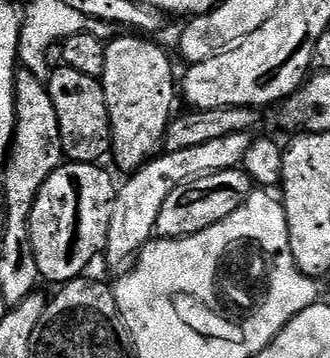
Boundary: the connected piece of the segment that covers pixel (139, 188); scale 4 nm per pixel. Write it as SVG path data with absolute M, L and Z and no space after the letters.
M247 132L226 134L222 138L202 142L200 146L190 146L189 149L177 152L164 152L149 160L143 168L131 173L125 179L128 181L119 185L112 207L106 256L116 264L122 263L123 260L131 261L140 249L153 239L158 210L162 210L162 202L166 202L170 190L196 176L205 176L208 172L241 167L248 160L248 150L252 141L253 137Z

